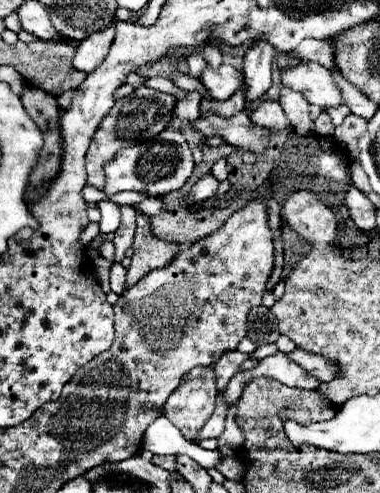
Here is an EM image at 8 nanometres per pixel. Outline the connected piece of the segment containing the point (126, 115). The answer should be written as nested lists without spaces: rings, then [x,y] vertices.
[[[139,87],[133,93],[129,93],[127,97],[117,99],[115,105],[111,107],[109,115],[99,123],[99,127],[93,135],[93,143],[87,149],[87,155],[85,155],[85,159],[87,159],[87,185],[103,189],[103,185],[105,185],[103,165],[107,161],[111,161],[121,147],[127,147],[133,143],[143,143],[145,139],[151,139],[153,135],[167,129],[171,123],[175,103],[177,103],[177,99],[173,95],[161,93],[155,89],[147,89],[147,87]]]

